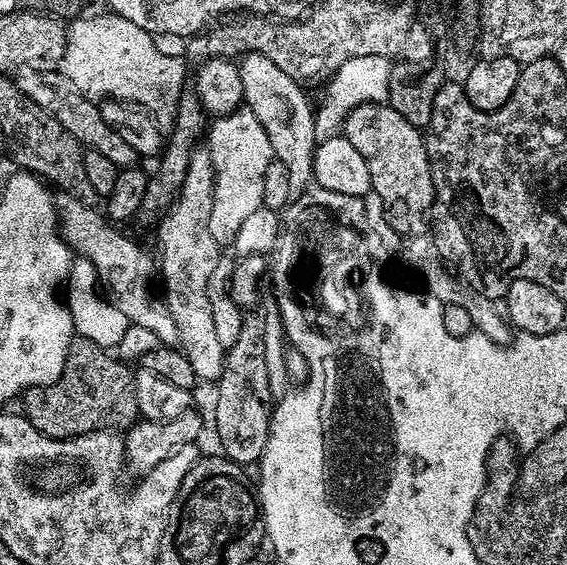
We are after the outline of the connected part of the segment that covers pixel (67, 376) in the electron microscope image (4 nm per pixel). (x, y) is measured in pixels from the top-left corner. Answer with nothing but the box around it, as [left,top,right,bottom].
[24,339,139,441]

